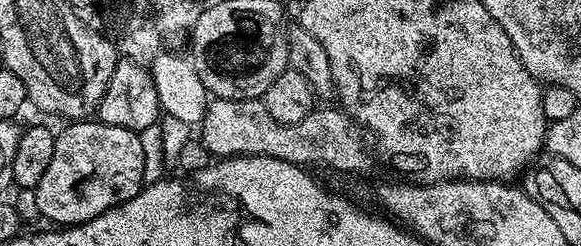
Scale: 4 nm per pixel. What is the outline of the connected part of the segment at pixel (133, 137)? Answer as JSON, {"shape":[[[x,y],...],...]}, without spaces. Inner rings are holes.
{"shape":[[[76,120],[65,126],[68,127],[56,134],[54,156],[34,191],[36,206],[40,209],[41,216],[49,218],[52,221],[49,223],[60,228],[94,220],[110,208],[138,196],[138,192],[146,185],[143,176],[144,138],[137,131],[118,128],[114,124],[106,124],[99,120]]]}

